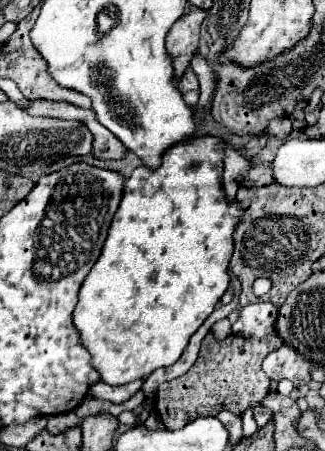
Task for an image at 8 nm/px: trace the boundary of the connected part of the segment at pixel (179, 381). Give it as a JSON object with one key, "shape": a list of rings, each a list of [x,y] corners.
{"shape":[[[209,332],[201,344],[197,362],[189,368],[189,372],[159,386],[155,398],[155,412],[159,414],[167,430],[183,428],[199,416],[215,416],[221,410],[243,414],[251,404],[261,404],[261,400],[269,392],[271,380],[261,370],[261,362],[269,352],[281,346],[281,338],[269,338],[261,342],[231,334],[225,340],[217,340]]]}

